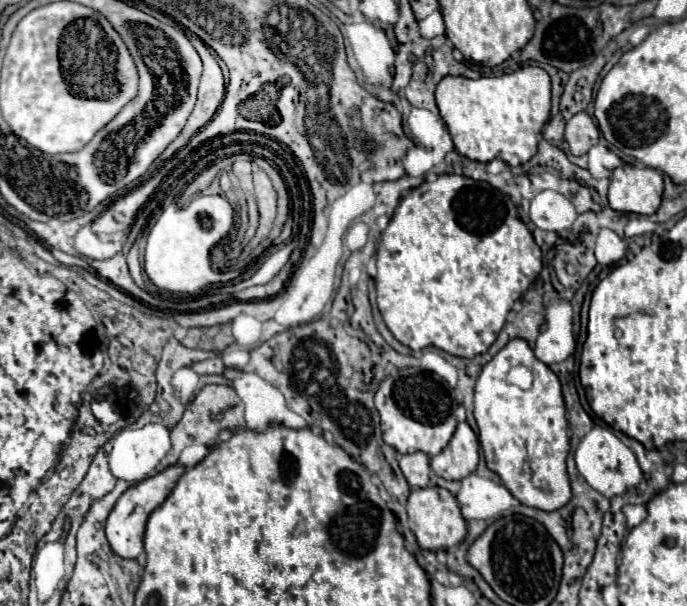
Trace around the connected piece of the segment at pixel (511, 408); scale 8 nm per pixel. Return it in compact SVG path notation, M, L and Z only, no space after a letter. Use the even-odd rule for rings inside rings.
M515 338L493 356L481 370L474 387L475 420L479 428L479 442L487 466L499 474L501 482L525 506L539 510L559 510L571 498L565 458L569 454L565 402L561 382L555 372L535 358L527 340ZM513 366L527 366L535 380L531 390L521 390L507 384L505 376Z

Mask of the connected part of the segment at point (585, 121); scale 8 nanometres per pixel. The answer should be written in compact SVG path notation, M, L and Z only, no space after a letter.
M579 112L567 122L565 140L573 156L583 156L591 146L599 142L599 128L589 114Z

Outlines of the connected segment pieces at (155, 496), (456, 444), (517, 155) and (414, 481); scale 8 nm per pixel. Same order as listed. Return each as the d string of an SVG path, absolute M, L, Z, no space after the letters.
M171 464L165 470L157 472L155 476L149 476L145 480L141 480L139 484L129 486L117 500L113 512L107 518L107 540L113 548L113 552L121 558L137 558L143 552L143 534L145 534L145 524L149 514L165 502L165 498L169 496L169 492L173 490L173 486L177 484L179 476L185 472L185 466L181 464Z
M459 422L447 448L431 458L431 468L445 480L461 480L475 472L479 462L479 442L467 422Z
M527 66L511 74L503 76L481 76L477 80L463 78L463 76L445 76L435 88L437 106L441 112L443 122L449 128L453 138L455 150L461 156L467 156L473 162L489 162L493 158L501 158L509 166L525 164L535 152L541 128L549 120L551 112L551 80L549 74L539 66Z
M425 452L399 456L399 468L411 488L425 488L429 484L429 456Z

